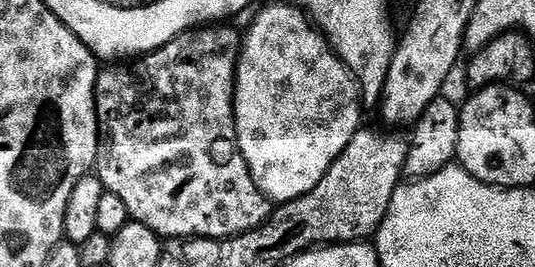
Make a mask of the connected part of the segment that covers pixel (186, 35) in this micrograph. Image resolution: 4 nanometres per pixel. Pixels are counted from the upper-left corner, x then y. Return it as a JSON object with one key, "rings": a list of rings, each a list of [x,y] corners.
{"rings":[[[202,25],[196,29],[184,31],[181,35],[176,35],[170,43],[160,47],[158,51],[142,54],[132,61],[117,61],[114,67],[102,66],[97,76],[97,113],[103,120],[103,131],[107,136],[107,150],[103,155],[105,171],[100,172],[103,185],[108,194],[120,197],[123,205],[127,205],[132,222],[147,225],[147,229],[151,229],[156,235],[166,240],[229,239],[232,235],[242,235],[248,231],[254,231],[256,227],[262,227],[275,210],[274,204],[253,179],[251,169],[237,140],[235,96],[237,94],[237,66],[241,58],[243,35],[235,28],[225,26],[229,25]]]}

